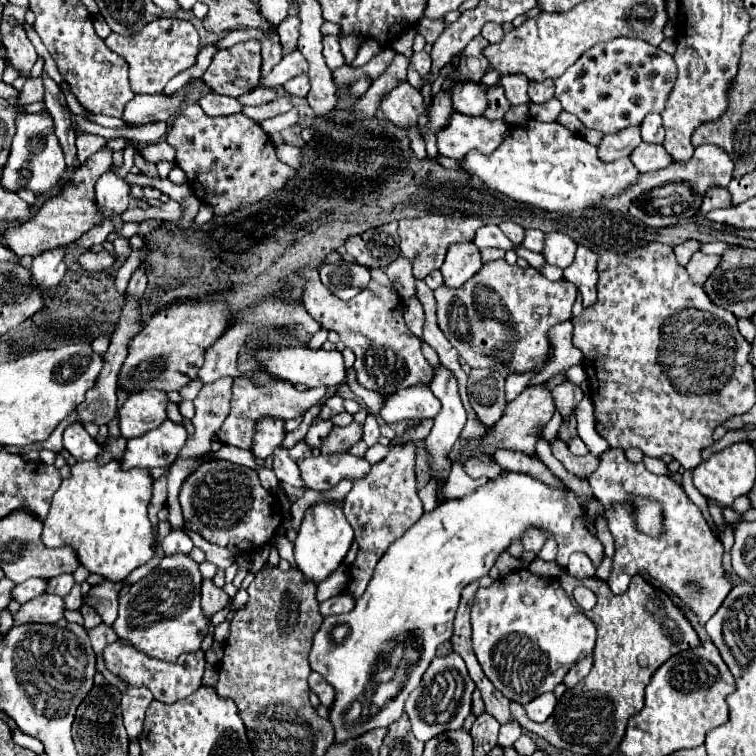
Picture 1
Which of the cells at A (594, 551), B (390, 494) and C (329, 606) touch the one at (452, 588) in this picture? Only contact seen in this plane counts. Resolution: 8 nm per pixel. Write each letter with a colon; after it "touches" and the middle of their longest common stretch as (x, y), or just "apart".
A: touches (572, 529)
B: touches (386, 552)
C: touches (341, 613)

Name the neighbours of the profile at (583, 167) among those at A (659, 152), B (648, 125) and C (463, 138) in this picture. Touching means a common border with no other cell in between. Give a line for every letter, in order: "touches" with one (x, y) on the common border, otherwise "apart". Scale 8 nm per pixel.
A: touches (634, 166)
B: apart
C: touches (483, 151)

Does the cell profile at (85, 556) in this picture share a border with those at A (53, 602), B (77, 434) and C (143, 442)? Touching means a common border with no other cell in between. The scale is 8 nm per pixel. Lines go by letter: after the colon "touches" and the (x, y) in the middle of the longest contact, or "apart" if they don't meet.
A: apart
B: touches (86, 460)
C: touches (133, 467)

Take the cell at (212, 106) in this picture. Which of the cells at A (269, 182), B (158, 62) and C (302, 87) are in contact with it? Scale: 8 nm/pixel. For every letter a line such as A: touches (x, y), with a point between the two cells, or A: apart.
A: touches (215, 116)
B: apart
C: apart

